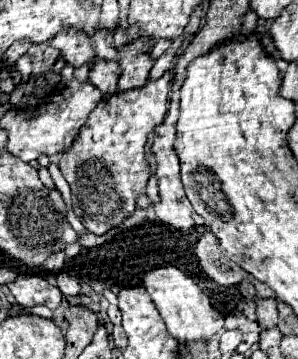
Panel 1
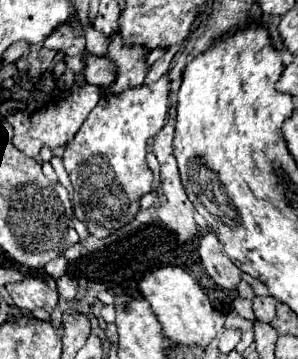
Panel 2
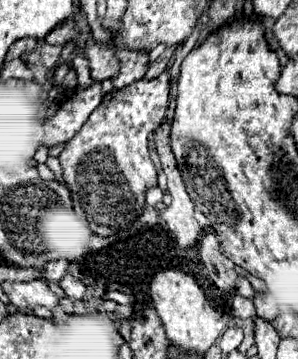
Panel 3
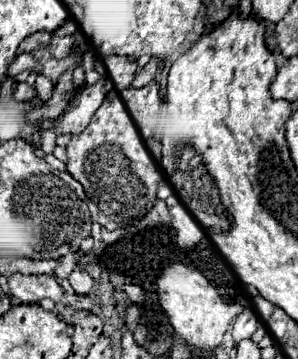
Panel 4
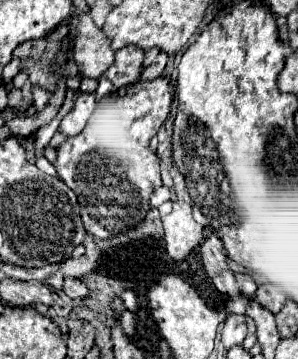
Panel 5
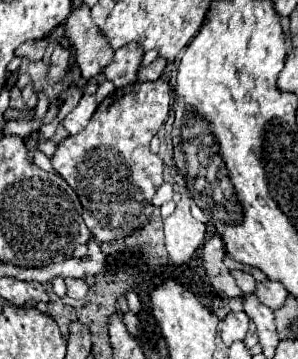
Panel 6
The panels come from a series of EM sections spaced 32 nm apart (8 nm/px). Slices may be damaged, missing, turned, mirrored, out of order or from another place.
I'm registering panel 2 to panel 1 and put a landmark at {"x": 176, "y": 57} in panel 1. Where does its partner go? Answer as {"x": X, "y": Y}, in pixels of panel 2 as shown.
{"x": 175, "y": 61}

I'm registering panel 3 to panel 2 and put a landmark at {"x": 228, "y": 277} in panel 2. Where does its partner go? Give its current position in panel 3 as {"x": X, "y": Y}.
{"x": 227, "y": 276}

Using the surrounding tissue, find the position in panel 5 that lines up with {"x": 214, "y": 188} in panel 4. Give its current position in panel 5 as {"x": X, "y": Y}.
{"x": 224, "y": 180}

